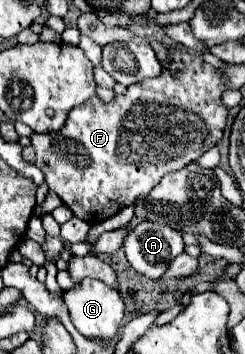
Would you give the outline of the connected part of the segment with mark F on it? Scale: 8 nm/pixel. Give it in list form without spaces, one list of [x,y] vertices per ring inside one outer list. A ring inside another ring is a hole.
[[[171,48],[171,60],[171,64],[163,66],[159,78],[129,86],[123,96],[117,96],[109,104],[93,96],[83,108],[73,108],[69,112],[61,130],[47,134],[35,132],[29,136],[37,152],[35,166],[45,174],[49,190],[55,192],[77,218],[97,224],[117,214],[121,208],[133,204],[137,196],[149,194],[165,174],[185,168],[221,140],[227,122],[227,108],[221,102],[225,90],[221,76],[211,64],[205,64],[199,56],[185,50]]]

